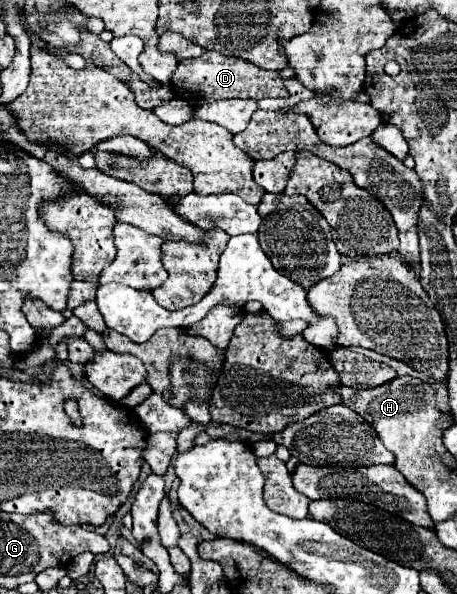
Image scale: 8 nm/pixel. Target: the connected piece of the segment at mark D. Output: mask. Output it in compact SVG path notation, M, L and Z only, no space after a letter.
M205 51L197 59L185 59L173 73L173 89L191 99L193 107L219 101L219 99L265 99L265 97L289 97L277 71L265 71L239 57L225 57L217 51Z

